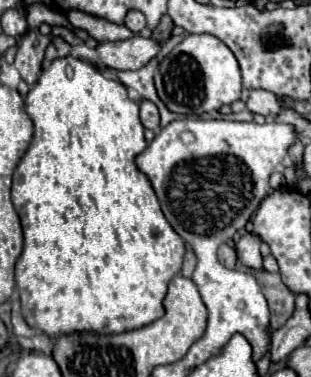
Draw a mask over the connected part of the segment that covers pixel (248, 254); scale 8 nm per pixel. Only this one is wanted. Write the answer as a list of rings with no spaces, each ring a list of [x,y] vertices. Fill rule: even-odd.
[[[246,233],[238,243],[236,243],[236,253],[238,261],[250,269],[262,271],[262,253],[260,253],[260,237],[254,233]]]

